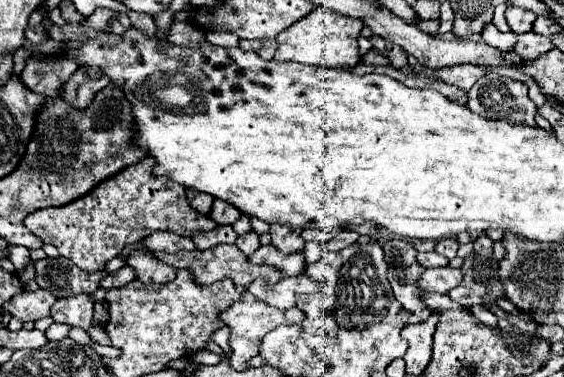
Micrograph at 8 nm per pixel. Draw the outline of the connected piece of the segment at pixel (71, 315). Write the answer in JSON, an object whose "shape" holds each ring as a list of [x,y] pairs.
{"shape":[[[75,296],[75,298],[61,298],[51,306],[51,318],[53,322],[59,324],[69,324],[69,326],[79,326],[85,332],[91,334],[91,338],[103,344],[110,346],[111,341],[107,333],[101,326],[95,326],[93,322],[93,304],[89,296]]]}

